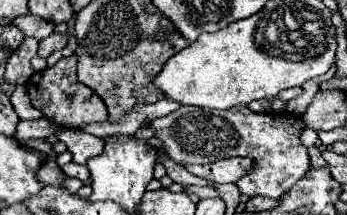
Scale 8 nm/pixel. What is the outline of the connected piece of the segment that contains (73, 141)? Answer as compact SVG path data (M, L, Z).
M60 127L56 139L68 145L68 151L74 155L74 163L88 163L90 157L96 157L104 149L104 141L98 137L90 137L84 131L70 131L68 127Z

